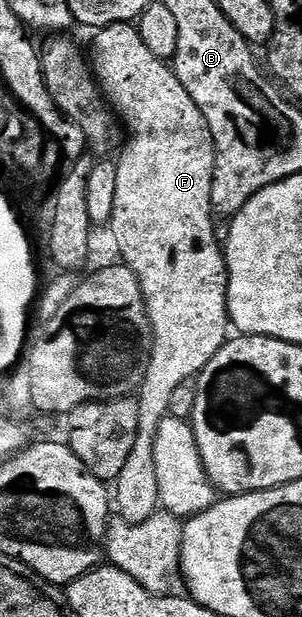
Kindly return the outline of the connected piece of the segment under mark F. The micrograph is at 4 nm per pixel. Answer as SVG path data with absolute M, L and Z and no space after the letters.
M120 22L119 24L102 27L96 31L96 34L97 36L93 42L93 54L91 50L93 77L97 79L101 92L105 95L105 101L119 115L120 121L127 131L127 141L124 143L124 146L126 145L125 151L123 151L123 146L123 149L120 151L120 154L122 153L121 158L118 157L116 159L115 208L113 209L111 229L113 229L113 238L117 241L117 250L121 253L120 261L124 265L129 266L131 272L135 272L135 276L139 280L139 288L143 292L147 316L153 329L153 351L151 352L151 360L147 368L147 376L143 380L140 390L135 395L139 404L139 432L135 436L135 448L131 448L131 456L127 456L127 464L123 464L123 472L119 472L117 481L111 490L111 498L115 503L116 517L122 518L125 522L142 522L150 518L151 515L158 513L161 504L159 500L159 479L155 476L155 432L159 432L159 424L163 424L163 420L169 417L171 395L175 393L175 388L178 384L183 384L183 380L188 378L196 379L203 367L224 348L227 339L230 337L229 270L225 266L225 252L222 243L219 241L219 234L217 238L217 230L213 227L215 211L211 204L211 184L213 183L215 156L217 153L213 147L213 137L203 112L197 107L195 100L191 100L191 96L187 96L187 88L183 88L183 84L179 84L179 80L176 74L173 73L170 63L157 58L147 48L147 44L143 43L143 38L137 30L136 25Z

